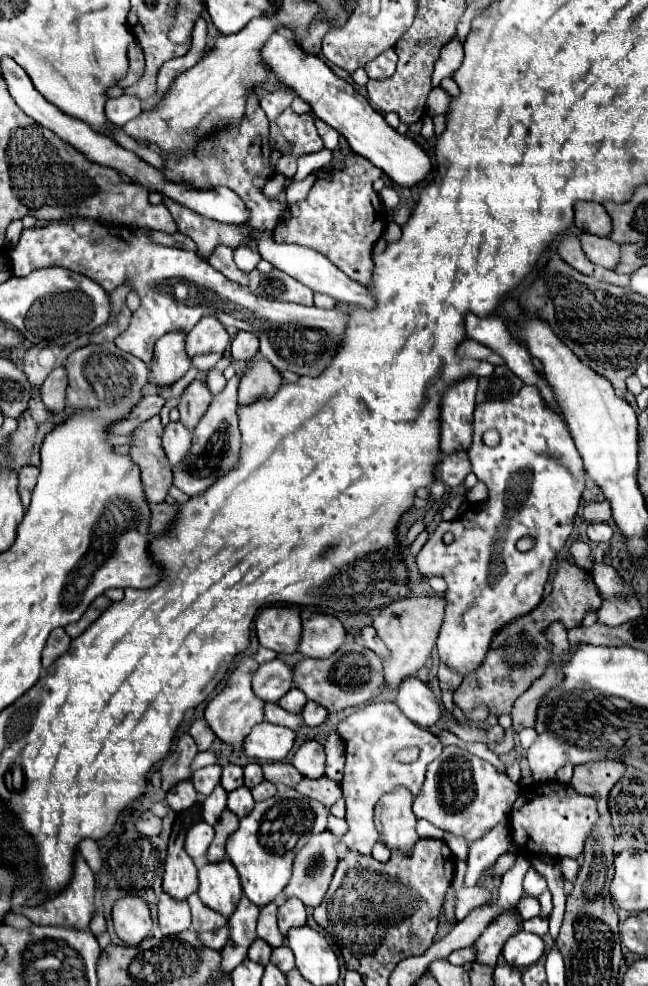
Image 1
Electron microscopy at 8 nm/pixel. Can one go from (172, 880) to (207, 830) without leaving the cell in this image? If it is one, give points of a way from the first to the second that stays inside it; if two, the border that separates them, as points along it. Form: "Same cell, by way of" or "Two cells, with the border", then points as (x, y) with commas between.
Two cells, with the border (196, 862), (192, 857), (189, 857), (189, 854), (185, 851), (185, 835), (186, 832), (193, 825), (196, 825), (198, 822), (201, 822), (202, 820)

